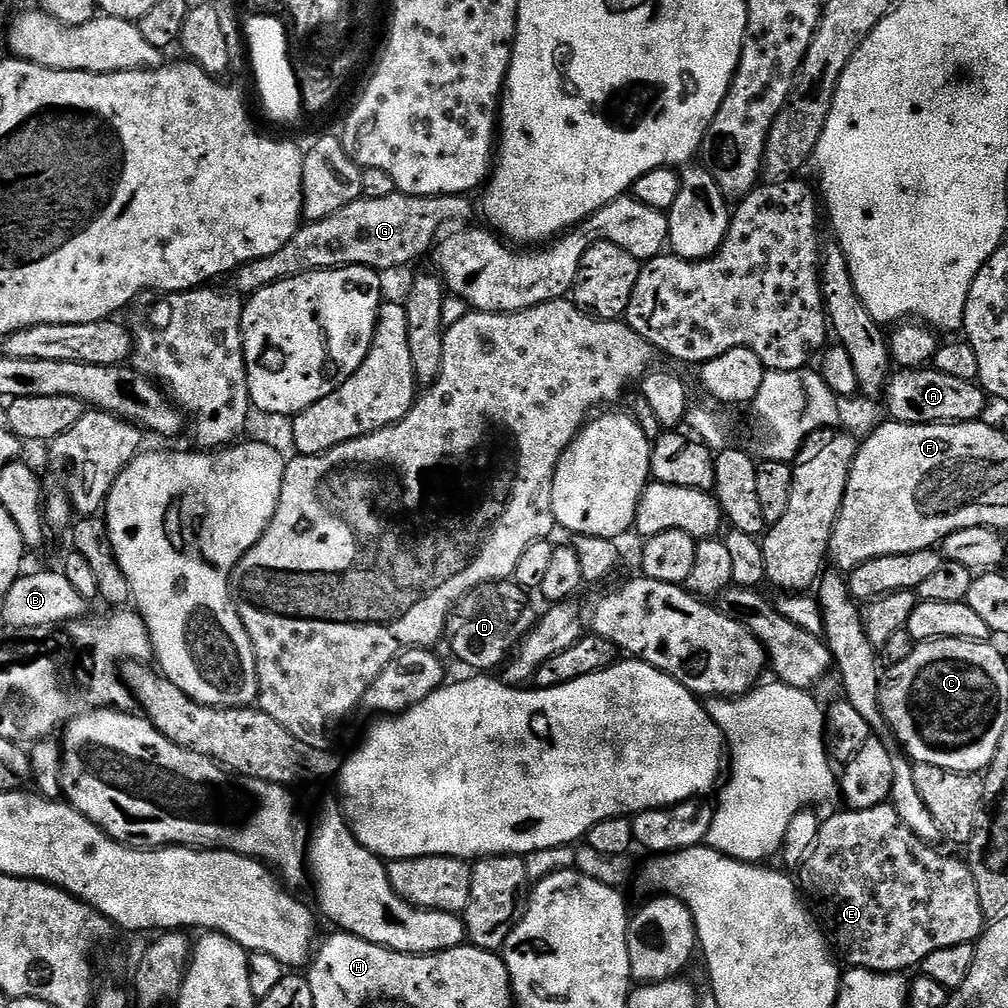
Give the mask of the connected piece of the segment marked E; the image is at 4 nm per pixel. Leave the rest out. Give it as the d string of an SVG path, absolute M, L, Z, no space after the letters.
M891 803L870 806L870 810L843 811L834 813L829 820L821 819L812 848L799 865L798 887L835 955L844 959L848 968L904 974L934 950L980 939L986 917L978 902L978 886L961 857L947 856L939 852L939 847L922 842L900 821Z

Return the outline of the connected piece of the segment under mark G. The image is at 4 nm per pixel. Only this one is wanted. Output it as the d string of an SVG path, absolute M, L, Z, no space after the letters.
M398 191L386 194L386 198L351 200L342 210L326 214L326 218L301 223L294 238L274 254L240 265L231 277L231 287L237 293L251 294L289 276L321 268L343 268L345 264L375 268L387 274L391 268L418 259L424 251L425 255L449 226L467 225L472 216L468 200L471 199L467 195L407 196Z

